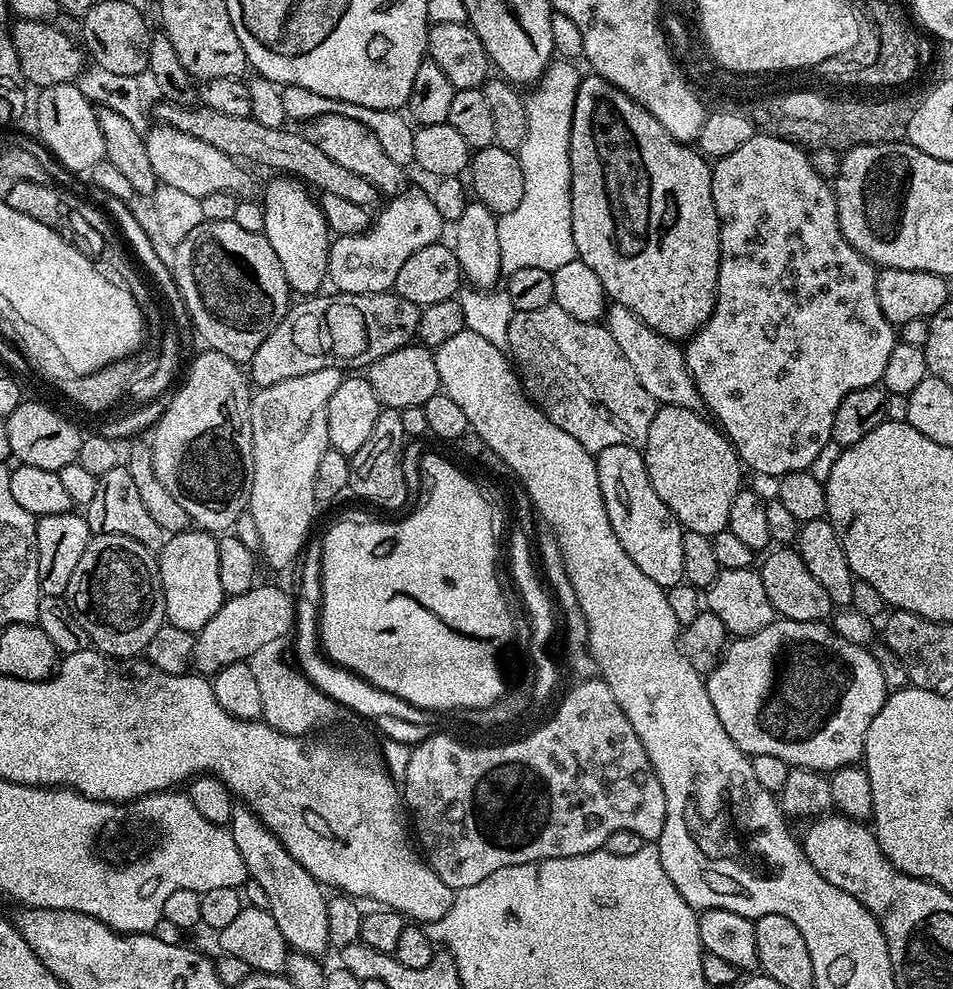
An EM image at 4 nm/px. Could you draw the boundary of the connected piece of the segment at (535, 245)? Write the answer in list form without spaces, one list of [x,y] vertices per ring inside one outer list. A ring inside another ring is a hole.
[[[563,58],[553,59],[544,75],[527,93],[526,106],[526,142],[522,142],[519,150],[520,165],[524,175],[524,193],[522,202],[497,222],[498,239],[501,247],[501,270],[507,274],[514,270],[526,270],[526,266],[538,266],[538,270],[554,273],[558,266],[566,266],[566,262],[577,259],[572,233],[572,211],[570,210],[570,126],[574,118],[574,98],[578,94],[578,86],[582,72],[576,69],[575,63]]]

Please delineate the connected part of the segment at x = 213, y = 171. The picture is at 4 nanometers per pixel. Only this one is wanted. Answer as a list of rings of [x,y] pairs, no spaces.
[[[165,124],[152,126],[144,136],[146,154],[150,157],[150,166],[154,166],[157,181],[166,186],[175,186],[186,194],[209,196],[219,192],[231,192],[240,198],[248,198],[252,193],[252,176],[247,167],[241,166],[231,156],[222,154],[215,146],[206,146],[190,134],[182,134]]]

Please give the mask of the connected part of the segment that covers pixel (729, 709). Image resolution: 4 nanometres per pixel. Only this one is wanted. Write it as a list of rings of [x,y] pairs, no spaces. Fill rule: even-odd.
[[[777,618],[770,626],[758,630],[758,634],[741,636],[733,639],[724,650],[724,657],[712,672],[707,673],[706,683],[710,702],[714,702],[714,714],[718,714],[718,722],[726,726],[726,734],[734,738],[737,746],[748,753],[749,757],[758,754],[774,754],[774,758],[782,758],[793,768],[809,768],[815,772],[831,774],[838,768],[857,763],[864,755],[864,735],[870,730],[870,722],[874,722],[874,714],[882,710],[890,689],[886,686],[886,678],[882,678],[882,670],[868,648],[858,646],[854,642],[846,642],[846,638],[839,636],[834,629],[824,622],[794,622]]]

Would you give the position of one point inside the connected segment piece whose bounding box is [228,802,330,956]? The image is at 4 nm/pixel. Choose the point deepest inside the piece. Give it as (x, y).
(298, 903)

